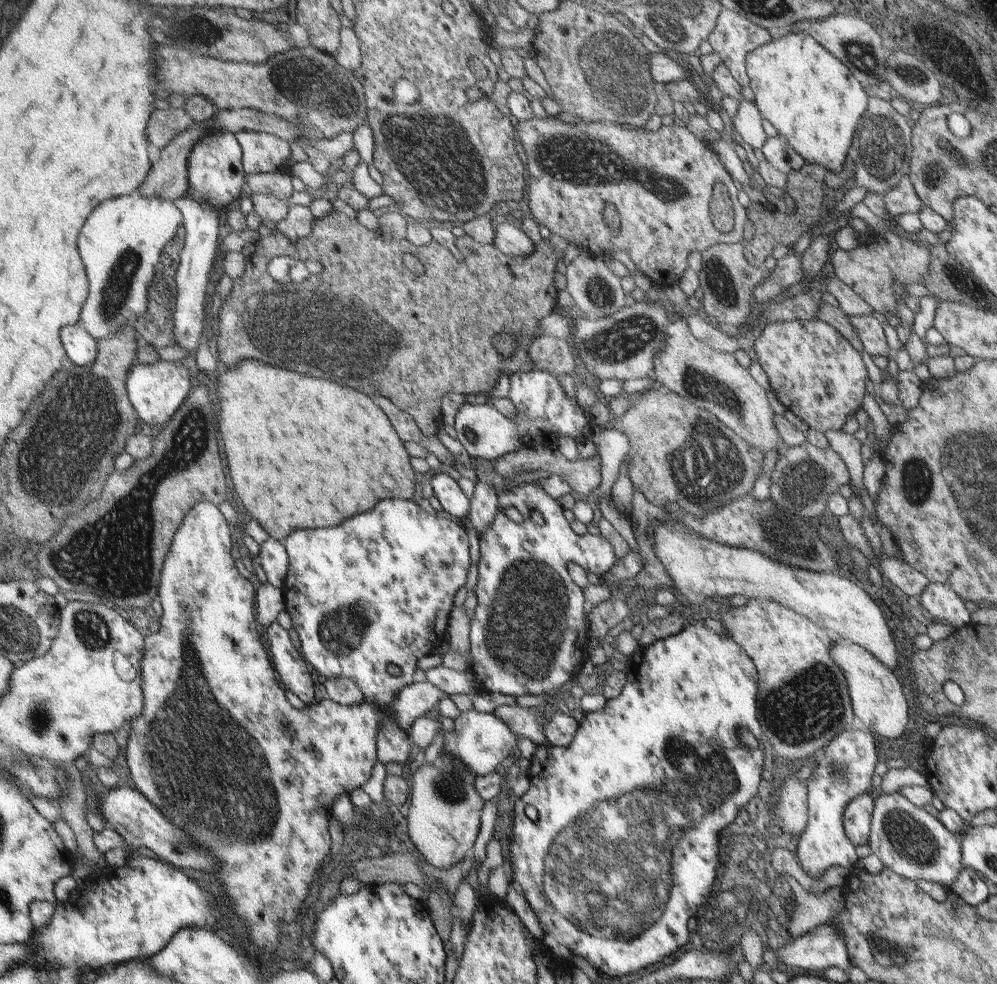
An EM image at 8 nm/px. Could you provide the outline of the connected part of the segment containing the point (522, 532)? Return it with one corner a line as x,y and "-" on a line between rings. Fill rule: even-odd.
538,482
522,483
517,487
514,487
508,491
502,491
498,495
498,512
494,516
494,522
484,528
484,534
479,537
479,550
480,558
478,563
478,582
475,586
475,594
477,598
477,606
475,608
474,615
471,617
471,631
470,631
470,648
469,653
472,657
472,671
477,676
477,684
484,693
496,692
502,695
515,696
516,700
519,696
528,695
541,695
549,694
555,695
551,704
547,705
549,708
553,708
557,704
558,694
566,690
566,686
570,688
573,683
573,679
578,677
582,673
582,667
588,660
591,660
592,646
588,644
590,642
590,634
588,634
588,628
590,626
590,620
588,615
592,611
592,606
588,604
586,596
584,596
584,588
580,587
580,584
576,584
576,576
572,576
572,563
576,563
582,566
584,570
597,574
599,577
602,574
608,573
612,567
615,566
617,560
614,556
614,550
612,544
601,534
596,536
595,534
587,533
586,535
580,535
580,532
576,532
576,528
572,528
572,520
568,520
568,512
564,512
568,508
564,508
559,501
554,500
546,490
544,490
543,484
-
508,506
514,506
516,510
520,510
524,514
524,522
514,522
510,518
506,517
503,510
506,510
-
531,510
539,511
543,514
544,524
538,525
532,519
530,519

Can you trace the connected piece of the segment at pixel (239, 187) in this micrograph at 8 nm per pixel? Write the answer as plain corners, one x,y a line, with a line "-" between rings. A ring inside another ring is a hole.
220,130
215,134
208,134
194,146
189,164
191,169
188,194
196,196
198,200
210,200
220,212
223,208
228,212
230,208
238,206
244,186
249,182
244,155
243,144
237,133

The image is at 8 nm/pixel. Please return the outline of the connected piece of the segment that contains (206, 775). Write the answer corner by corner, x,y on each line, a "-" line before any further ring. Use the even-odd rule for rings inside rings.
199,502
184,520
182,528
174,540
174,546
171,553
168,554
161,580
160,597
164,608
163,617
159,619
161,629
160,632
149,635
148,652
144,658
144,694
147,704
144,714
132,723
127,762
134,786
140,792
144,792
172,822
176,823
176,826
186,830
200,846
208,848
216,858
220,856
218,858
220,868
214,872
206,872
206,874
218,876
224,880
224,882
220,882
224,886
222,892
226,894
226,898
230,898
234,902
231,905
232,911
236,910
236,914
240,914
244,924
250,924
252,940
260,948
276,950
282,936
282,922
298,918
302,906
306,908
304,903
308,900
310,890
314,886
312,885
314,876
320,872
321,864
324,864
328,854
332,852
330,819
333,817
333,804
336,804
336,798
342,794
352,794
352,792
356,792
356,789
362,788
370,780
374,764
379,761
377,740
380,716
378,716
378,710
372,704
368,704
365,699
360,704
350,706
336,702
329,697
312,703
304,709
294,708
294,704
286,696
286,688
280,684
278,668
262,642
258,618
254,620
254,604
256,604
256,616
258,616
258,590
256,591
256,602
254,602
254,584
250,584
250,579
244,578
240,574
240,570
236,566
237,560
232,556
234,540
230,525
228,518
224,516
224,512
216,503
-
248,814
266,816
266,818
230,818
230,816
248,816

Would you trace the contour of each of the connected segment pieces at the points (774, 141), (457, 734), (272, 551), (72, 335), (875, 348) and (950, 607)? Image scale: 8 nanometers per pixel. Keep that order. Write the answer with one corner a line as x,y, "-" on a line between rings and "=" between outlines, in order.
780,135
767,137
761,150
765,160
786,175
802,170
802,166
806,164
806,160
784,138
780,138
=
475,709
461,712
455,718
455,728
452,732
444,733
444,752
458,762
464,762
479,779
480,776
492,774
504,767
508,756
520,752
521,756
532,760
536,754
536,744
529,738
516,736
498,716
492,713
482,714
=
271,538
261,546
259,558
269,577
269,582
284,587
291,563
287,545
278,539
=
81,322
78,326
67,326
64,330
64,346
71,360
81,367
92,366
99,355
99,342
86,330
=
872,315
870,316
848,316
852,328
856,330
864,350
870,354
870,356
888,357
891,353
889,351
888,343
886,343
886,336
882,329
882,323
880,323
=
930,583
920,596
919,602
927,612
938,620
944,620
955,628
970,624
970,613
965,601
948,586

